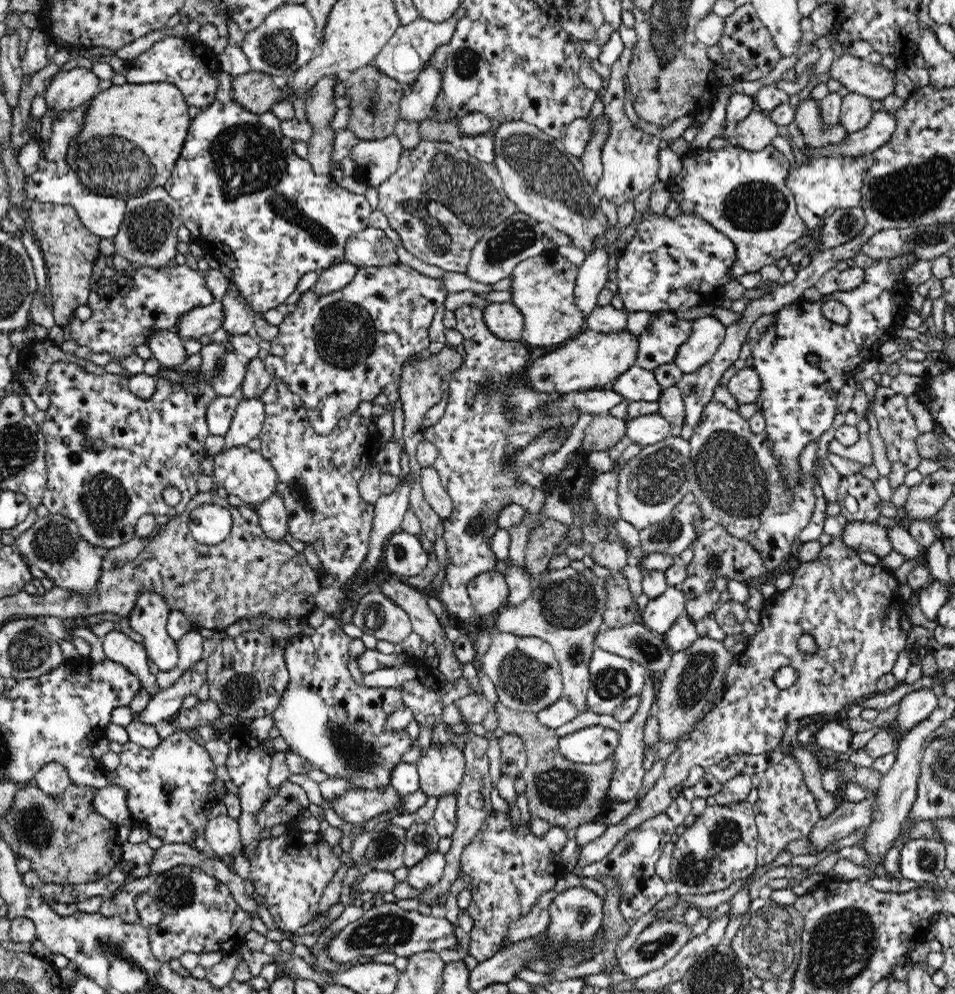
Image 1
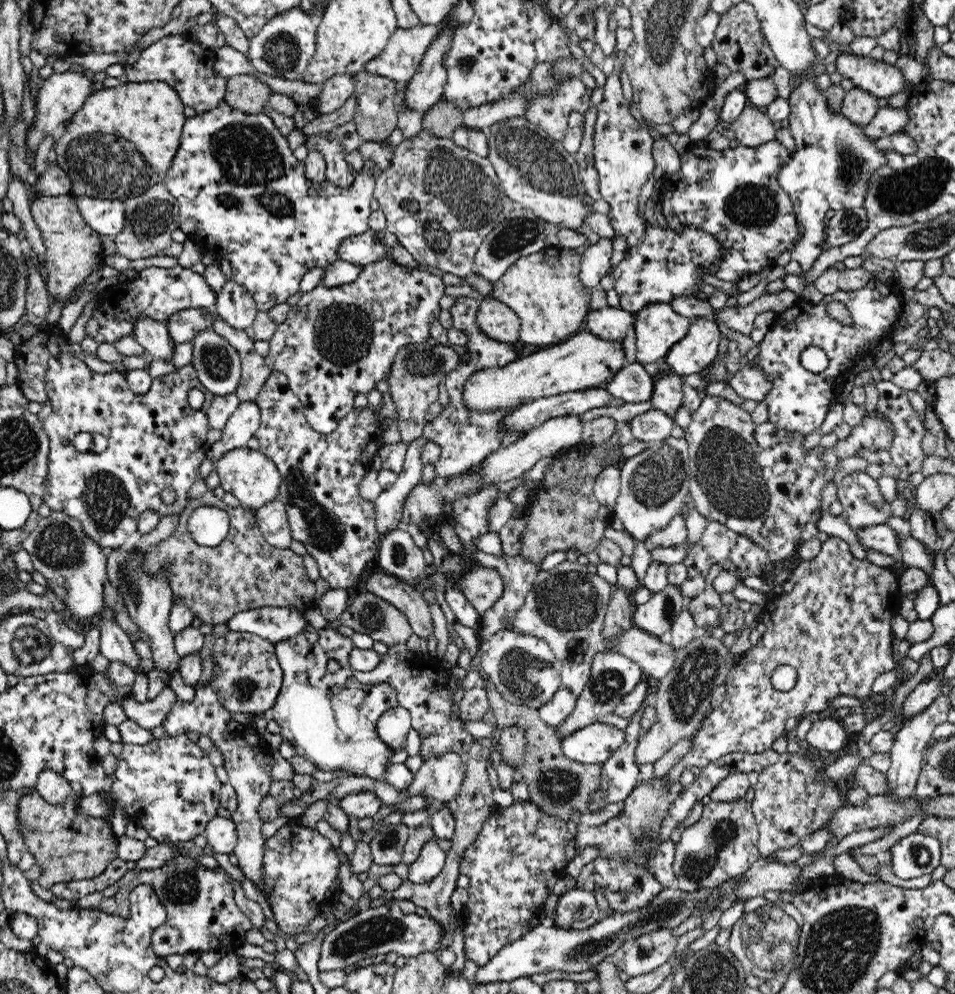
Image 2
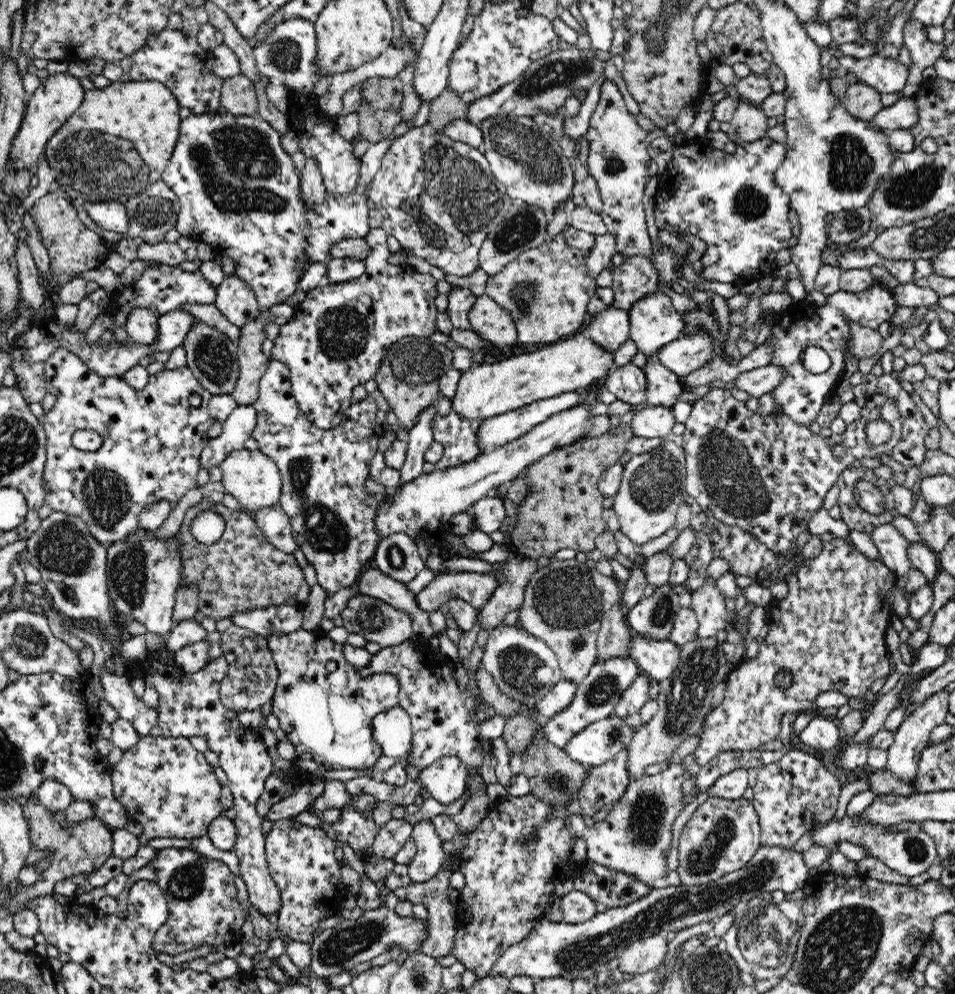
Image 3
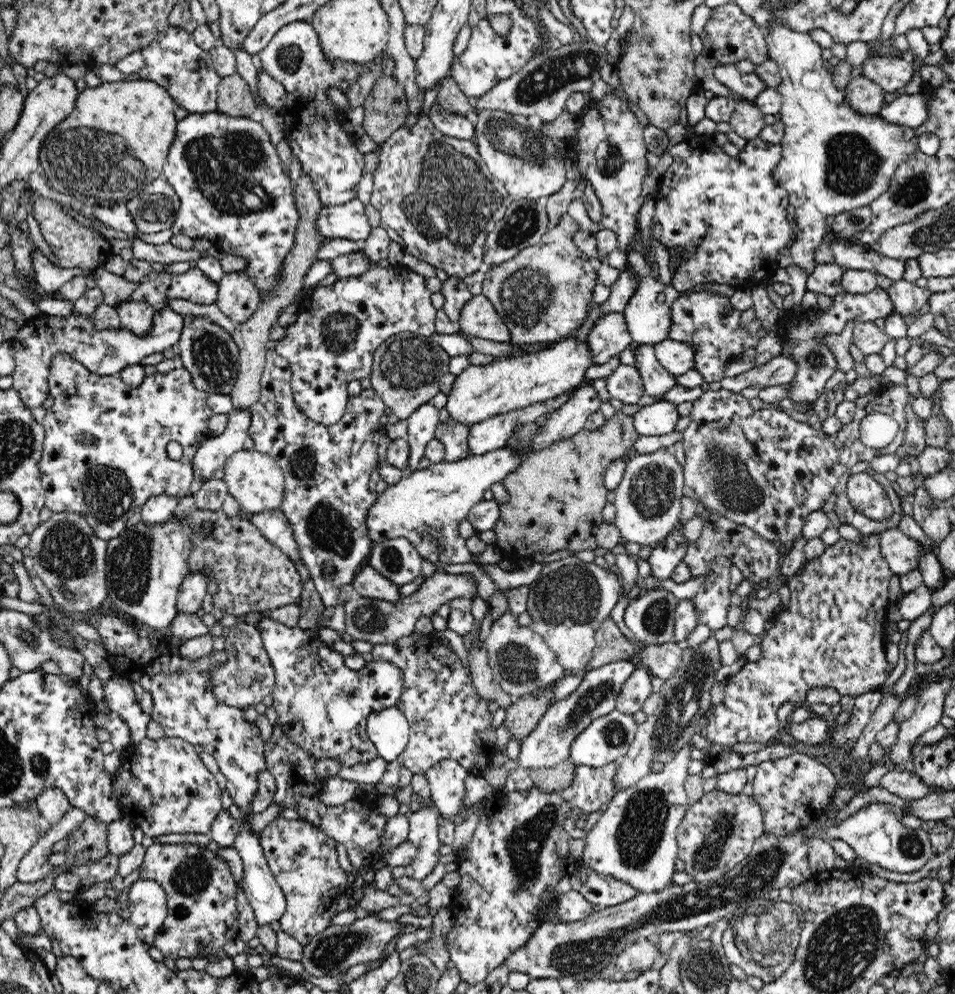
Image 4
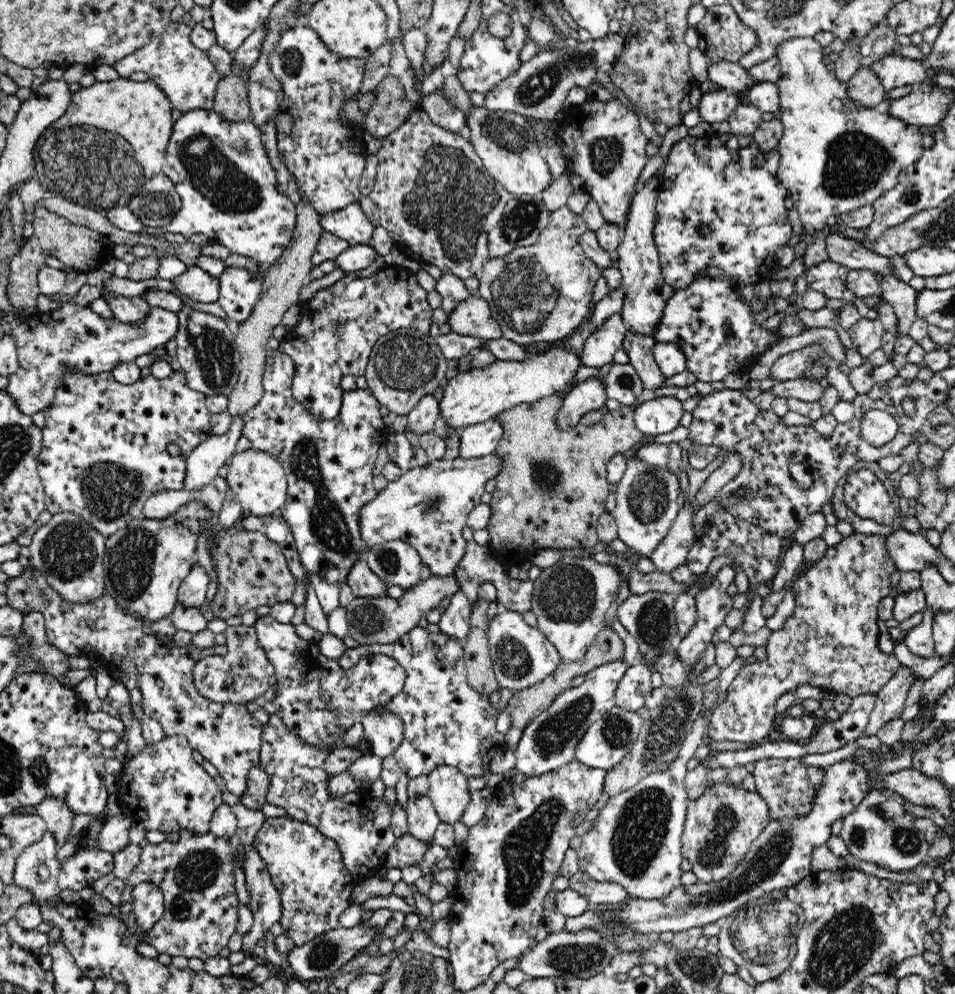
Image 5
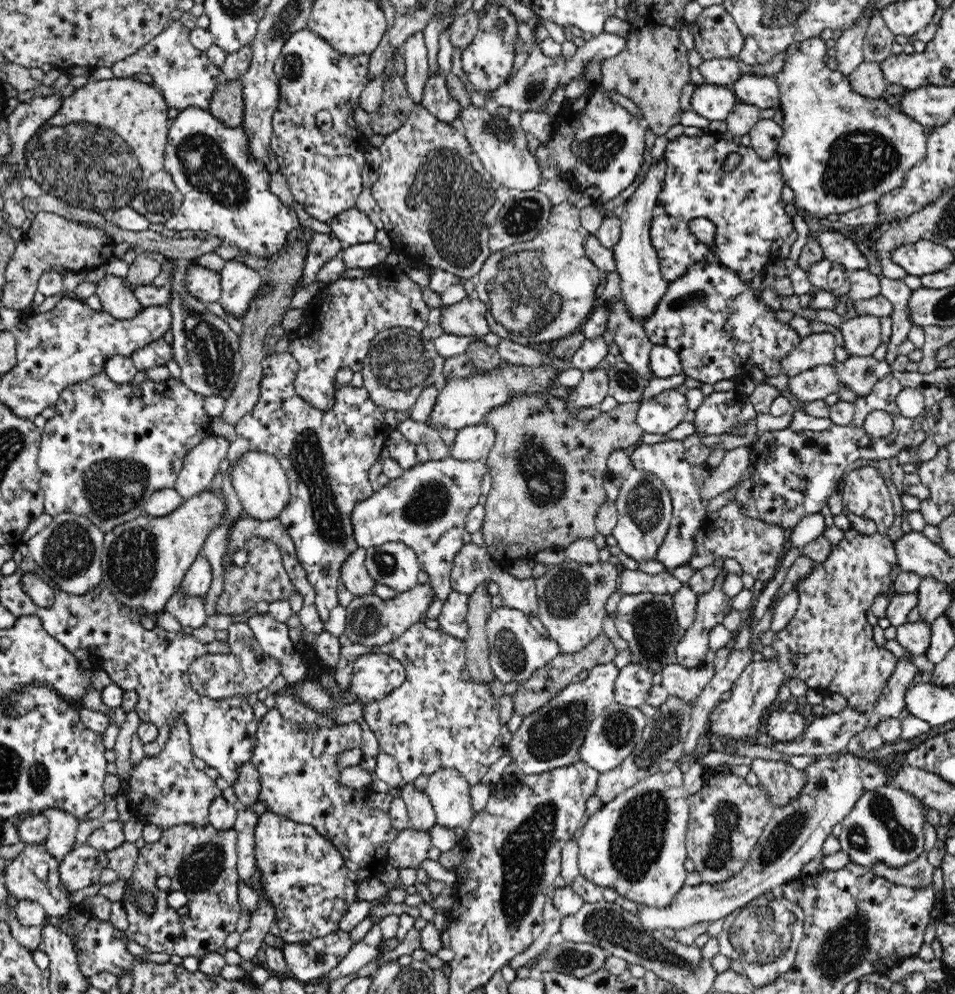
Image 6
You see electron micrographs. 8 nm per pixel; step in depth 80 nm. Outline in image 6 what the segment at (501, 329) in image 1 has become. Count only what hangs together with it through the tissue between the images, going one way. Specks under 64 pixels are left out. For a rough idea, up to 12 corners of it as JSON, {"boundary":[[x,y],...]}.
{"boundary":[[481,299],[439,307],[443,333],[483,337],[489,333]]}

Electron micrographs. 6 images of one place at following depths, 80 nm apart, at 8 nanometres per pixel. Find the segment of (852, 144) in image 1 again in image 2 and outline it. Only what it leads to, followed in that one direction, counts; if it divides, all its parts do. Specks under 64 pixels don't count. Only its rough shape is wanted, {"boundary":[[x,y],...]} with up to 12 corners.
{"boundary":[[880,107],[865,133],[877,141],[904,131],[910,115],[901,108]]}

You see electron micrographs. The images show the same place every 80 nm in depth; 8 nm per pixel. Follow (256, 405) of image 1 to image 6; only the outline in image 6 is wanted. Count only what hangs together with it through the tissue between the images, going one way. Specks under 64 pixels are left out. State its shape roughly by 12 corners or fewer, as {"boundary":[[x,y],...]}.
{"boundary":[[212,434],[186,454],[174,484],[184,501],[210,488],[230,443]]}

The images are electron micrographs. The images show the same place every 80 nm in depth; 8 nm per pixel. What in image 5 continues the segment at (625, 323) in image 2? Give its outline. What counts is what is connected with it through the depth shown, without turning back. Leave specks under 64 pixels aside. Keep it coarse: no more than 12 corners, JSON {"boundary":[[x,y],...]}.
{"boundary":[[621,314],[591,333],[581,366],[600,369],[622,349],[628,327]]}

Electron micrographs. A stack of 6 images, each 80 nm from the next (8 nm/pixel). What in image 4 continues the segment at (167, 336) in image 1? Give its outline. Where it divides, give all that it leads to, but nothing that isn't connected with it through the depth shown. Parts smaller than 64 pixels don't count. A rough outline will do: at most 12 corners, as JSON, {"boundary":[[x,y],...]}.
{"boundary":[[141,300],[115,305],[121,326],[145,336],[156,309]]}

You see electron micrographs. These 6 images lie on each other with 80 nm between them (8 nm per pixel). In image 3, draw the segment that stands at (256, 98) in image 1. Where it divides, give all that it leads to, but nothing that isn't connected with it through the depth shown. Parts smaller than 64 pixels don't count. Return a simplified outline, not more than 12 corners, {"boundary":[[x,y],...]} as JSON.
{"boundary":[[223,79],[219,102],[233,116],[259,111],[254,83]]}

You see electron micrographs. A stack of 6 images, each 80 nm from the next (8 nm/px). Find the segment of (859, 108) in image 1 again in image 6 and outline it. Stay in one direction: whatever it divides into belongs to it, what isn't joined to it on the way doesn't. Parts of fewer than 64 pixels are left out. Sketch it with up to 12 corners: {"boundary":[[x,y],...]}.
{"boundary":[[862,60],[849,74],[866,98],[889,88],[880,62]]}

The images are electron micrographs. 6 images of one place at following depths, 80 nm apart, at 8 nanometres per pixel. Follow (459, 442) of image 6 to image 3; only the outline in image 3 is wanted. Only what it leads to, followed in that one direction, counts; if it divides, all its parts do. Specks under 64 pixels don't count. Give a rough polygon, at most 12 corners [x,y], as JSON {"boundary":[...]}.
{"boundary":[[595,392],[560,394],[482,419],[481,453],[505,446],[570,406],[596,402]]}

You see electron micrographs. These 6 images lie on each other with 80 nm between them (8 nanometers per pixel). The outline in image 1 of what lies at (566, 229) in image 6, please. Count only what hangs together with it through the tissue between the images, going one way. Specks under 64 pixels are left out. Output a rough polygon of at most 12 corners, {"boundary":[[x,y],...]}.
{"boundary":[[548,246],[514,266],[522,343],[556,348],[581,332],[578,266]]}

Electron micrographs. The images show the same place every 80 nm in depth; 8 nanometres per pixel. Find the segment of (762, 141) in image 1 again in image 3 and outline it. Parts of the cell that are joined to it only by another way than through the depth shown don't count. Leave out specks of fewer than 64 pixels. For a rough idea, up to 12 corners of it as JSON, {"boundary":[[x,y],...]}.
{"boundary":[[738,102],[730,125],[740,142],[766,137],[760,106]]}

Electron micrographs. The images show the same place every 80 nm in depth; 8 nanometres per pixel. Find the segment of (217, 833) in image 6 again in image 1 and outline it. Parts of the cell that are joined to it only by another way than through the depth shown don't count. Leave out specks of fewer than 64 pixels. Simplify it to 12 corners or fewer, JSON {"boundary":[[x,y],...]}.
{"boundary":[[196,866],[128,879],[112,896],[163,911],[150,928],[161,962],[245,945],[250,915],[229,886]]}

